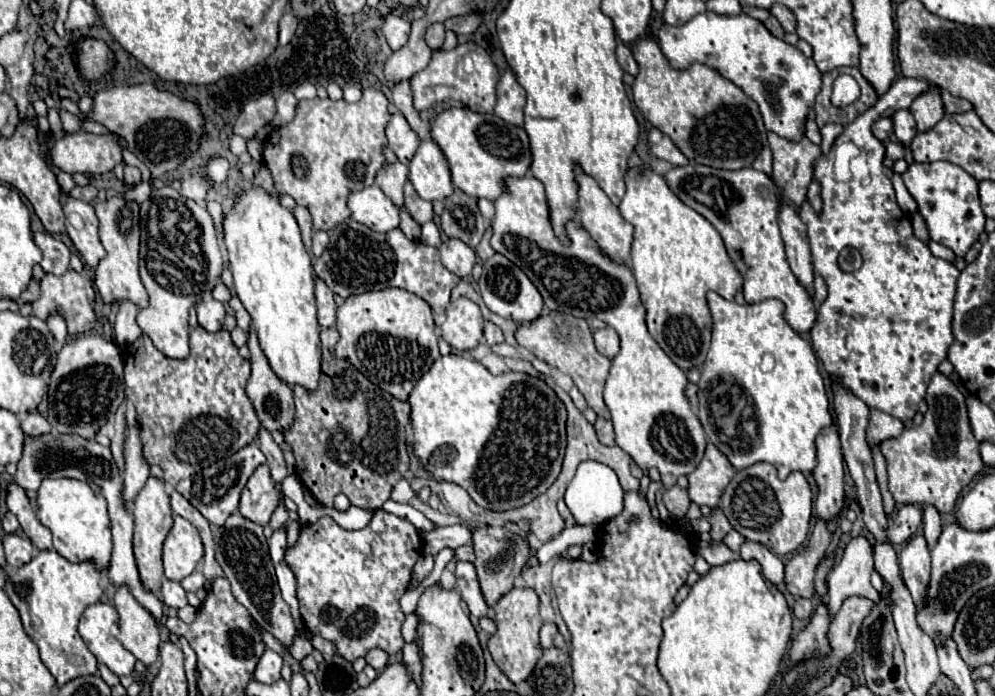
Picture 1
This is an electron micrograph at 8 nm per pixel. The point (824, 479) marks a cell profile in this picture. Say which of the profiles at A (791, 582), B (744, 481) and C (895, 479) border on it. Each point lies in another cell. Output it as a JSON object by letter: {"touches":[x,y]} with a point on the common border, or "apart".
{"A":{"touches":[826,521]},"B":{"touches":[813,505]},"C":"apart"}

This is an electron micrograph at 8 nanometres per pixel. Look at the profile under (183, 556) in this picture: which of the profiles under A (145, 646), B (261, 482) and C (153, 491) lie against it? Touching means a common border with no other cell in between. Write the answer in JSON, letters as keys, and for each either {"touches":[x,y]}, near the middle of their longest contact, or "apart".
{"A":"apart","B":"apart","C":{"touches":[163,544]}}

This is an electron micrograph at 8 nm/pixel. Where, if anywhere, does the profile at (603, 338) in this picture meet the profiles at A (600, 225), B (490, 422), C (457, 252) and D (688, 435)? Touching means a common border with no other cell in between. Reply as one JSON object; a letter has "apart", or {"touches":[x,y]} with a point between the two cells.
{"A":"apart","B":"apart","C":"apart","D":{"touches":[618,338]}}

